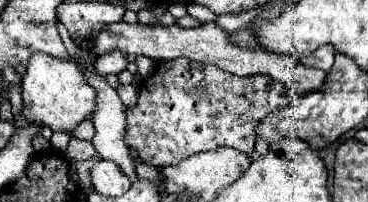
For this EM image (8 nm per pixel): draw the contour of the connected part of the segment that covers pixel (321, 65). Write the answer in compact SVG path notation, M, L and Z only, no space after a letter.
M323 46L323 48L319 48L319 52L313 52L311 56L301 56L301 62L329 72L333 66L333 56L335 56L335 52L331 52L331 48L327 48L327 46Z

